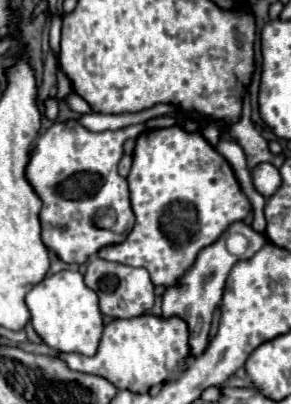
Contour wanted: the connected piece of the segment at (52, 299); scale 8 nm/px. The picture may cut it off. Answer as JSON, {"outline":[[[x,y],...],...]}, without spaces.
{"outline":[[[62,270],[52,276],[46,276],[40,284],[36,284],[28,296],[26,304],[30,310],[30,324],[34,326],[36,334],[56,352],[78,352],[84,356],[94,356],[104,320],[98,310],[98,296],[90,290],[82,274],[78,270]]]}

